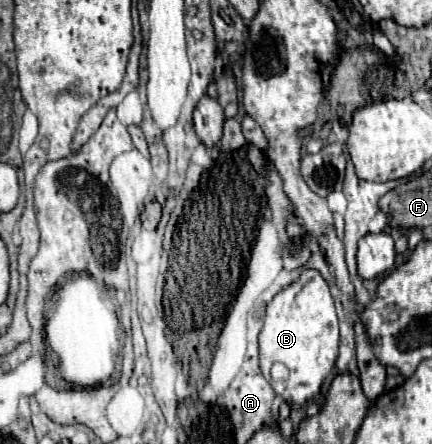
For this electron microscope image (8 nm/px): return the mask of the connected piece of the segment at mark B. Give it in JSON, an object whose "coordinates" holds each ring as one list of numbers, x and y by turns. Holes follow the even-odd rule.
{"coordinates":[[303,269,297,281,279,291,265,311,263,329,259,333,259,359,261,373,271,383,275,393,285,401,303,405,319,393,323,381,331,375,337,359,339,347,339,319,335,313,333,297,327,281,315,269],[281,363,287,373,283,377,273,377,273,365]]}

